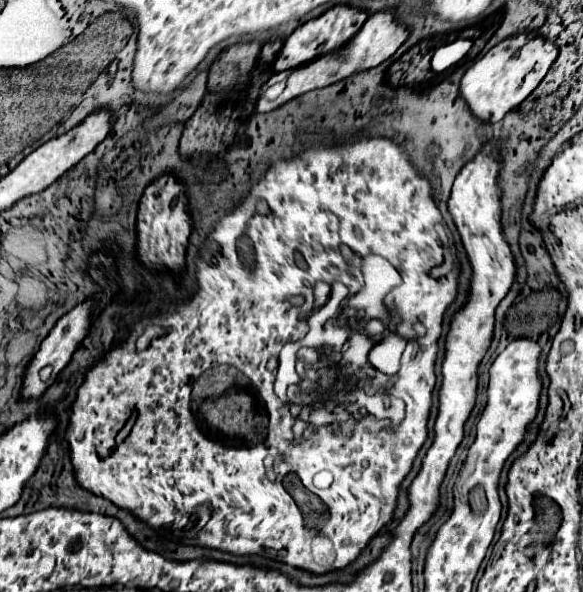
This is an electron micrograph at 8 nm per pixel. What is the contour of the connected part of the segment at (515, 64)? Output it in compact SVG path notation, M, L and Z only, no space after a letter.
M517 35L495 45L485 57L473 63L461 79L459 93L467 99L473 115L485 123L499 123L509 111L519 107L525 97L541 83L551 63L557 57L557 47L541 37Z

